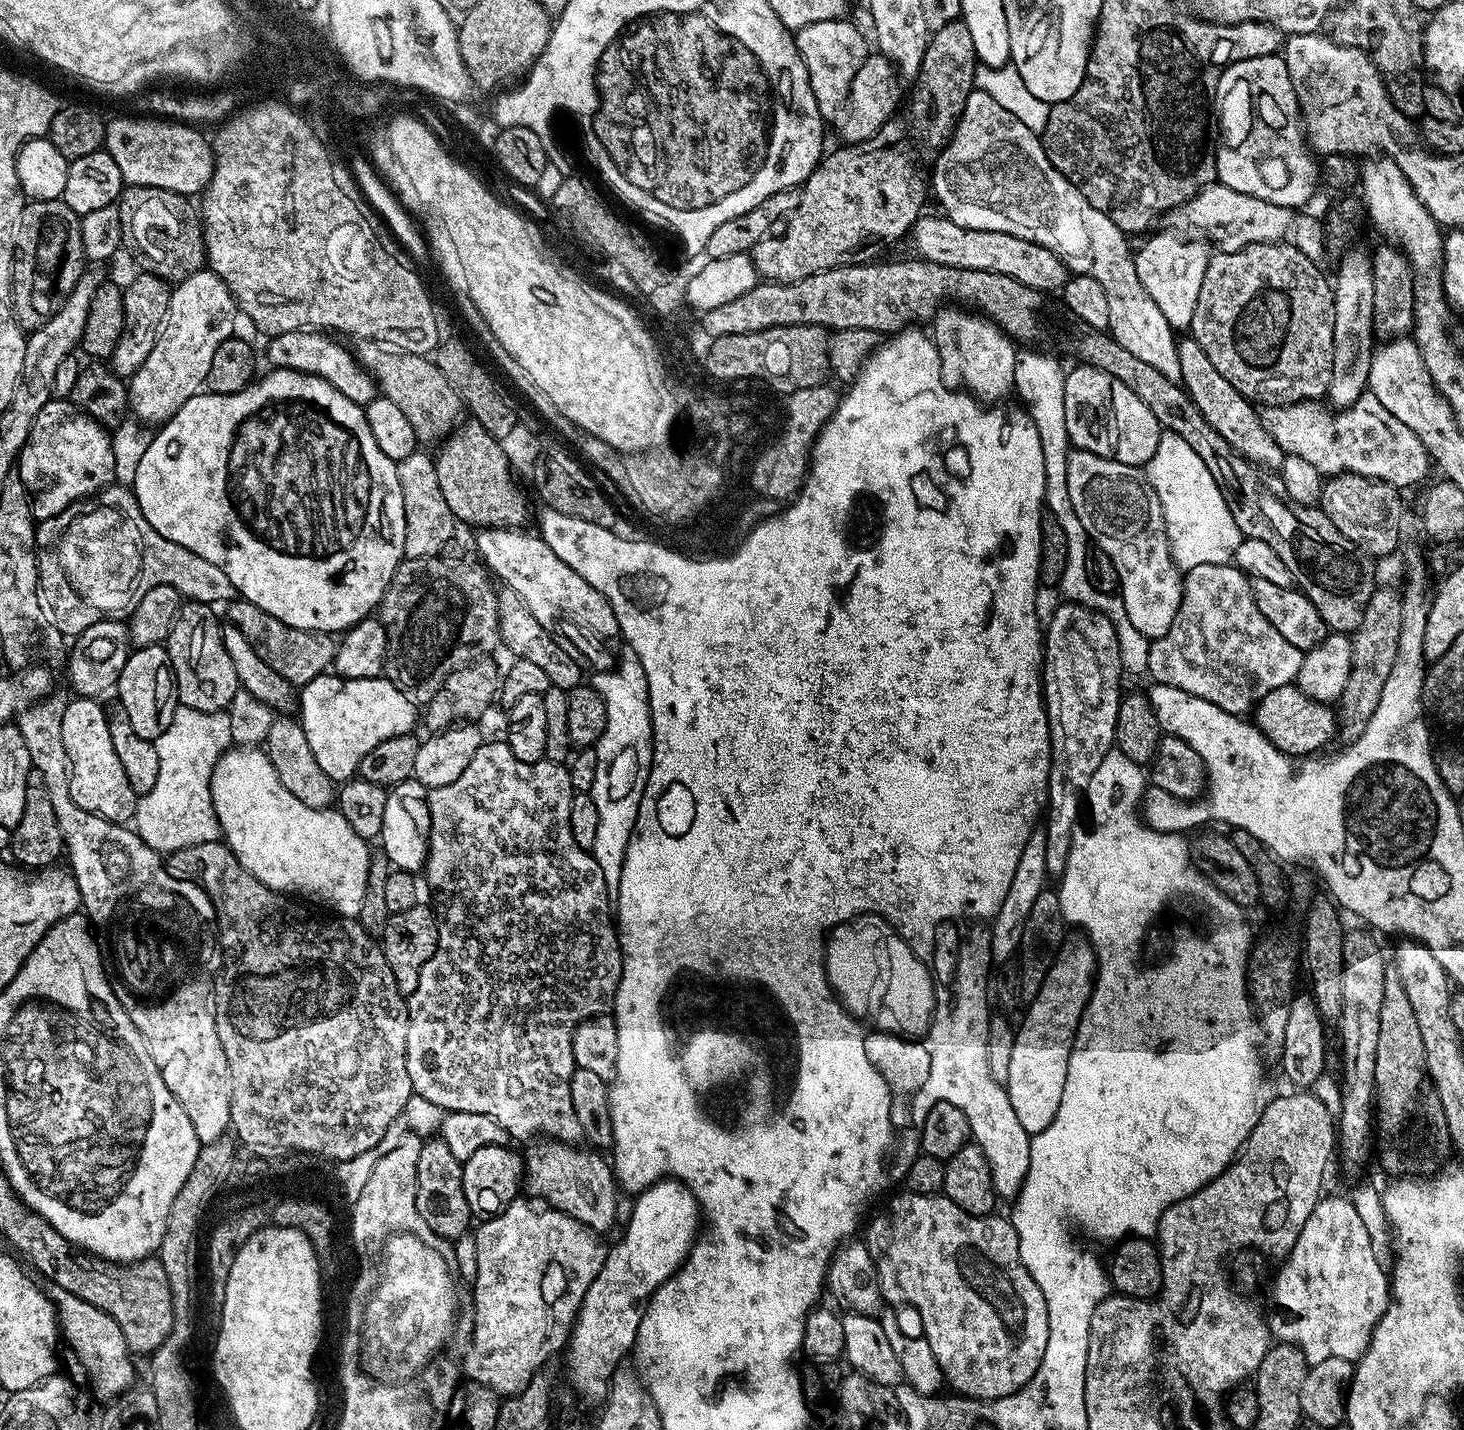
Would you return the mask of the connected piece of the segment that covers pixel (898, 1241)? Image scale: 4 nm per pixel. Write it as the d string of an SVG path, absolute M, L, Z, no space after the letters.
M901 1191L901 1196L896 1196L872 1221L868 1224L868 1238L866 1245L870 1256L877 1268L877 1282L880 1284L883 1299L892 1306L908 1305L918 1310L921 1315L922 1326L924 1327L924 1337L930 1344L930 1350L933 1351L934 1358L943 1372L943 1379L952 1383L957 1393L963 1394L969 1398L979 1397L980 1379L988 1376L989 1397L1007 1396L1010 1392L1008 1380L1004 1376L1012 1376L1013 1385L1020 1386L1025 1383L1029 1376L1033 1376L1040 1365L1042 1355L1042 1345L1048 1337L1048 1311L1046 1310L1046 1298L1042 1298L1042 1290L1038 1290L1038 1282L1026 1270L1026 1266L1020 1257L1018 1250L1018 1234L1014 1230L1011 1219L1000 1217L1000 1214L991 1216L971 1216L966 1214L950 1198L943 1194L927 1196L926 1194L914 1194L913 1192Z

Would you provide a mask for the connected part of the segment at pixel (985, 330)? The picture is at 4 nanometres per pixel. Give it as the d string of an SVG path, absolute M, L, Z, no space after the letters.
M942 306L931 321L930 335L939 351L940 369L946 384L951 388L963 385L981 403L994 404L1013 391L1018 350L1013 339L998 324L982 314L974 314L954 306Z

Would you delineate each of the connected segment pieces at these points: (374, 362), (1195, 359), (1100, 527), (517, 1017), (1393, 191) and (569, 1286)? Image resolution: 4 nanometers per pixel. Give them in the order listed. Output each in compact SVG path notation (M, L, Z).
M356 340L354 355L368 375L376 382L376 387L414 426L414 434L421 445L443 441L461 419L462 401L450 378L442 374L435 359L419 356L413 352L382 350L377 340Z
M1191 338L1181 339L1176 345L1178 362L1180 363L1179 379L1182 381L1182 387L1198 406L1202 418L1230 442L1230 446L1239 454L1245 456L1250 463L1256 465L1261 470L1267 468L1283 469L1285 451L1281 441L1272 437L1270 429L1264 425L1262 417L1256 413L1256 408L1251 399L1245 393L1239 392L1236 385L1222 378L1218 370L1214 370L1214 362L1206 358L1206 350L1198 346L1198 342Z
M1074 450L1068 456L1066 480L1070 501L1089 539L1110 555L1110 560L1118 571L1120 597L1130 622L1149 640L1166 634L1181 605L1183 573L1173 562L1161 503L1157 492L1150 486L1147 475L1137 465L1118 463L1093 452Z
M500 742L500 744L481 743L480 749L474 754L474 758L470 758L470 766L466 766L466 770L462 770L462 774L455 782L450 782L450 786L438 786L437 788L428 789L428 813L430 814L428 856L424 860L422 876L428 879L428 884L432 887L432 896L436 899L434 908L438 913L440 933L438 934L437 946L434 950L434 954L430 958L430 962L426 962L426 966L422 966L422 974L418 974L418 990L414 990L411 996L407 997L406 1000L408 1006L406 1070L410 1074L413 1093L421 1095L422 1098L426 1098L427 1101L444 1108L445 1113L469 1112L470 1114L489 1115L494 1122L508 1131L509 1137L511 1137L513 1141L531 1141L533 1138L539 1137L536 1136L539 1132L545 1132L543 1135L547 1137L547 1139L566 1144L576 1144L584 1140L584 1131L582 1130L582 1126L578 1126L578 1118L574 1114L574 1102L570 1102L570 1086L568 1085L569 1078L572 1077L574 1070L577 1068L574 1054L571 1052L572 1032L575 1030L576 1025L582 1023L584 1020L587 1020L589 1017L607 1013L609 1009L613 1007L616 999L616 991L618 990L618 982L622 974L624 955L620 952L618 928L614 923L613 914L608 914L605 911L606 902L604 901L604 897L606 893L609 892L606 886L606 878L602 878L602 870L598 866L596 859L592 856L591 851L580 848L578 842L574 842L574 834L570 834L570 802L572 801L573 795L572 774L565 765L555 764L546 759L539 760L533 764L530 762L518 762L518 758L514 758L514 754L510 750L510 746L507 742Z
M1376 158L1380 160L1363 161L1360 170L1359 187L1364 188L1364 208L1372 219L1372 224L1381 232L1383 239L1395 244L1413 266L1413 269L1432 268L1444 259L1444 241L1441 225L1422 206L1418 194L1410 186L1406 174L1398 170L1393 160Z
M528 1198L512 1200L504 1207L502 1212L499 1212L496 1216L485 1219L481 1224L484 1225L474 1232L477 1244L477 1274L474 1279L474 1286L476 1286L476 1289L472 1292L472 1304L476 1307L476 1313L470 1316L472 1335L470 1337L468 1351L464 1353L462 1372L471 1383L486 1386L490 1390L494 1390L497 1396L507 1398L515 1396L516 1393L522 1391L534 1378L536 1371L549 1363L549 1361L555 1357L552 1355L554 1355L559 1348L561 1351L561 1349L567 1345L572 1326L576 1323L576 1315L580 1309L582 1298L586 1294L590 1282L594 1282L594 1278L598 1278L598 1270L602 1270L602 1262L606 1255L606 1244L603 1244L603 1242L600 1241L603 1239L582 1222L570 1218L565 1212L559 1212L557 1208L537 1206Z

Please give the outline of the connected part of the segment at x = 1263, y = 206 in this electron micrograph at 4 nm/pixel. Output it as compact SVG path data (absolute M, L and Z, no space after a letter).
M1219 182L1207 184L1194 198L1181 204L1178 215L1186 227L1196 231L1193 233L1207 238L1213 245L1220 244L1216 246L1225 252L1233 252L1251 244L1283 241L1289 235L1294 219L1291 208L1283 208L1274 202L1262 202L1262 198L1254 198L1250 194L1238 194L1238 190L1230 190L1230 186Z

